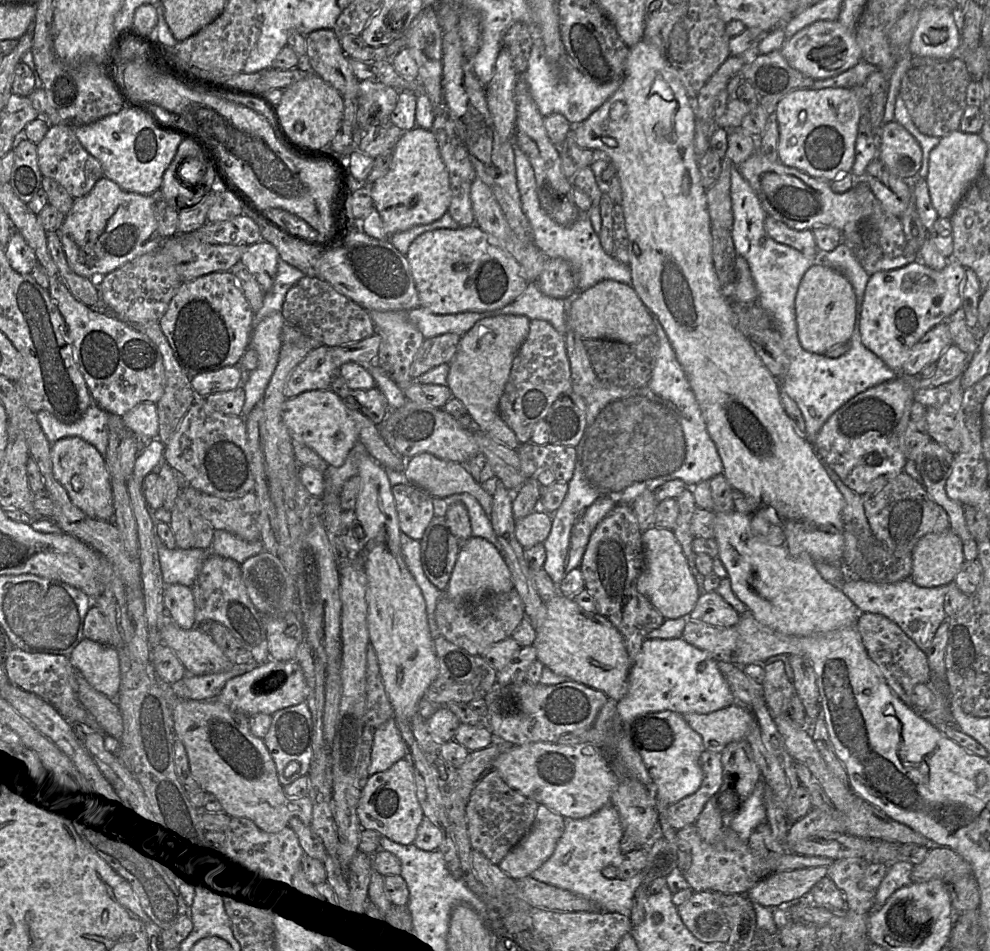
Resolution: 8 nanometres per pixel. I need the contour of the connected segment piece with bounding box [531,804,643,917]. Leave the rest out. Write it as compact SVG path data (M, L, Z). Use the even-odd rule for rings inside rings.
M607 804L592 815L581 819L565 819L565 829L552 856L531 877L534 880L568 890L592 900L603 912L629 916L635 891L643 881L642 873L628 880L606 879L602 869L617 864L621 857L620 841L623 826L617 809Z

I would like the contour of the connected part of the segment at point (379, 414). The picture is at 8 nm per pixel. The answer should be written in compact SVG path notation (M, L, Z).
M377 387L351 390L344 399L348 408L353 408L379 426L390 412L385 395Z

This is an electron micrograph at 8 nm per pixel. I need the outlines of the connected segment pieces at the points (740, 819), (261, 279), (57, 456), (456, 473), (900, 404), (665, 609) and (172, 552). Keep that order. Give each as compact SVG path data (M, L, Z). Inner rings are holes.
M760 780L731 823L730 827L746 842L759 825L767 822L765 790L766 784Z
M260 240L249 245L240 259L240 263L256 277L263 292L268 292L277 273L279 254L276 248Z
M71 436L52 443L50 459L53 476L65 489L70 501L90 518L113 522L110 474L99 451L80 437Z
M420 453L406 460L403 474L410 484L424 489L429 495L435 498L444 498L461 493L469 494L479 501L486 514L490 517L493 505L493 496L490 490L488 490L486 486L475 481L463 464L439 459L430 453Z
M951 344L936 362L936 371L930 377L897 375L857 394L835 411L818 432L813 447L823 463L836 472L851 490L866 493L872 482L880 476L900 473L907 462L901 450L901 440L910 420L914 392L921 388L934 388L961 376L972 355Z
M652 526L642 533L644 567L637 578L637 590L665 619L689 615L701 595L687 558L673 530Z
M157 538L157 551L164 584L182 584L191 587L208 557L203 549L168 549Z

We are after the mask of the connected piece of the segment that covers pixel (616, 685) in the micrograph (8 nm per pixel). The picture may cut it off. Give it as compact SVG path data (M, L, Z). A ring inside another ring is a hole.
M558 593L546 601L545 606L546 619L535 629L536 638L532 644L536 648L537 659L555 674L600 690L609 699L620 701L628 692L632 667L621 633L604 616L582 609L573 597Z

